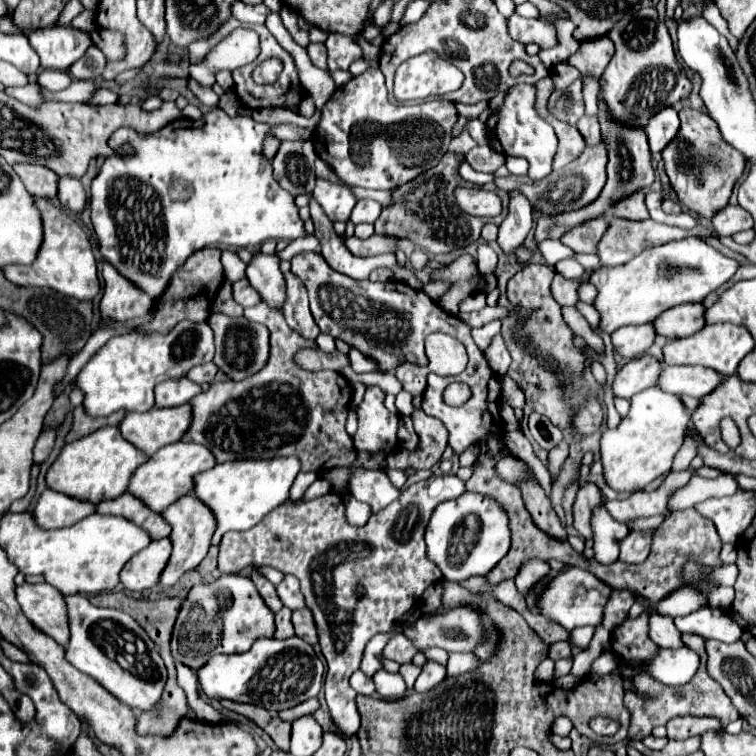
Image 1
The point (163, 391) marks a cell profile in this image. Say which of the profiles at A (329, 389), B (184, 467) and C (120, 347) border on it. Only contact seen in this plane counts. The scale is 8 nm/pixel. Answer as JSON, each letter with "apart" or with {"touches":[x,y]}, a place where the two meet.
{"A":{"touches":[194,396]},"B":"apart","C":{"touches":[163,381]}}

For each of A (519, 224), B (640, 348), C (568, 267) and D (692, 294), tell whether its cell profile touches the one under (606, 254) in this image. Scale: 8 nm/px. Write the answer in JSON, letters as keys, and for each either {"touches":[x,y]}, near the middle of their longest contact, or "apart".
{"A":"apart","B":"apart","C":"apart","D":{"touches":[645,249]}}

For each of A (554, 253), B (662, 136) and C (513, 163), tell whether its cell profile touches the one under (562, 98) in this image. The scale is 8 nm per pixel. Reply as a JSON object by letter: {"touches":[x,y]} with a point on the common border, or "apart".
{"A":"apart","B":"apart","C":"apart"}

